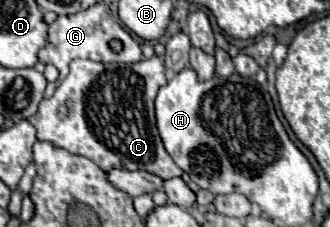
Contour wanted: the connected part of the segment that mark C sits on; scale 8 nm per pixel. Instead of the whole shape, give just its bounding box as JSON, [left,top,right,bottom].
[30,56,184,180]

